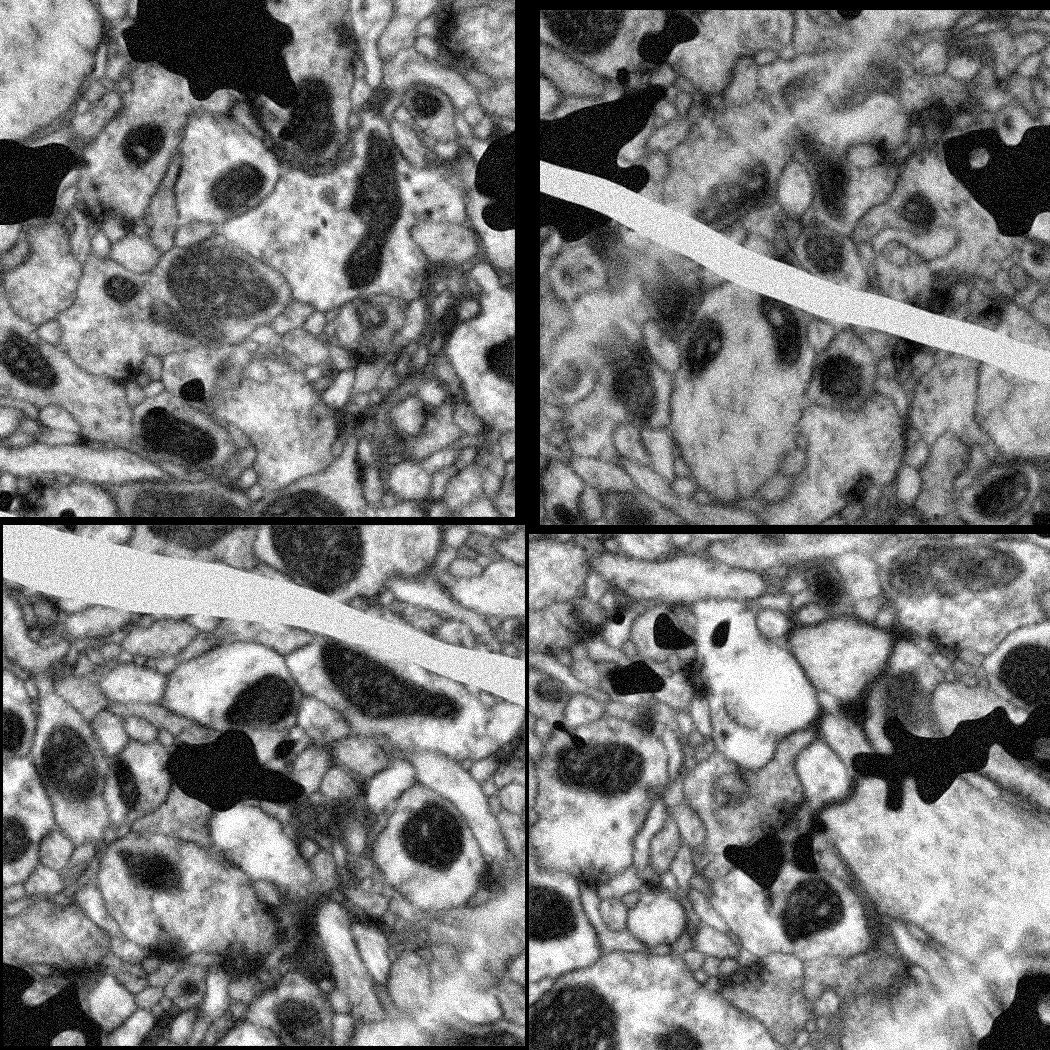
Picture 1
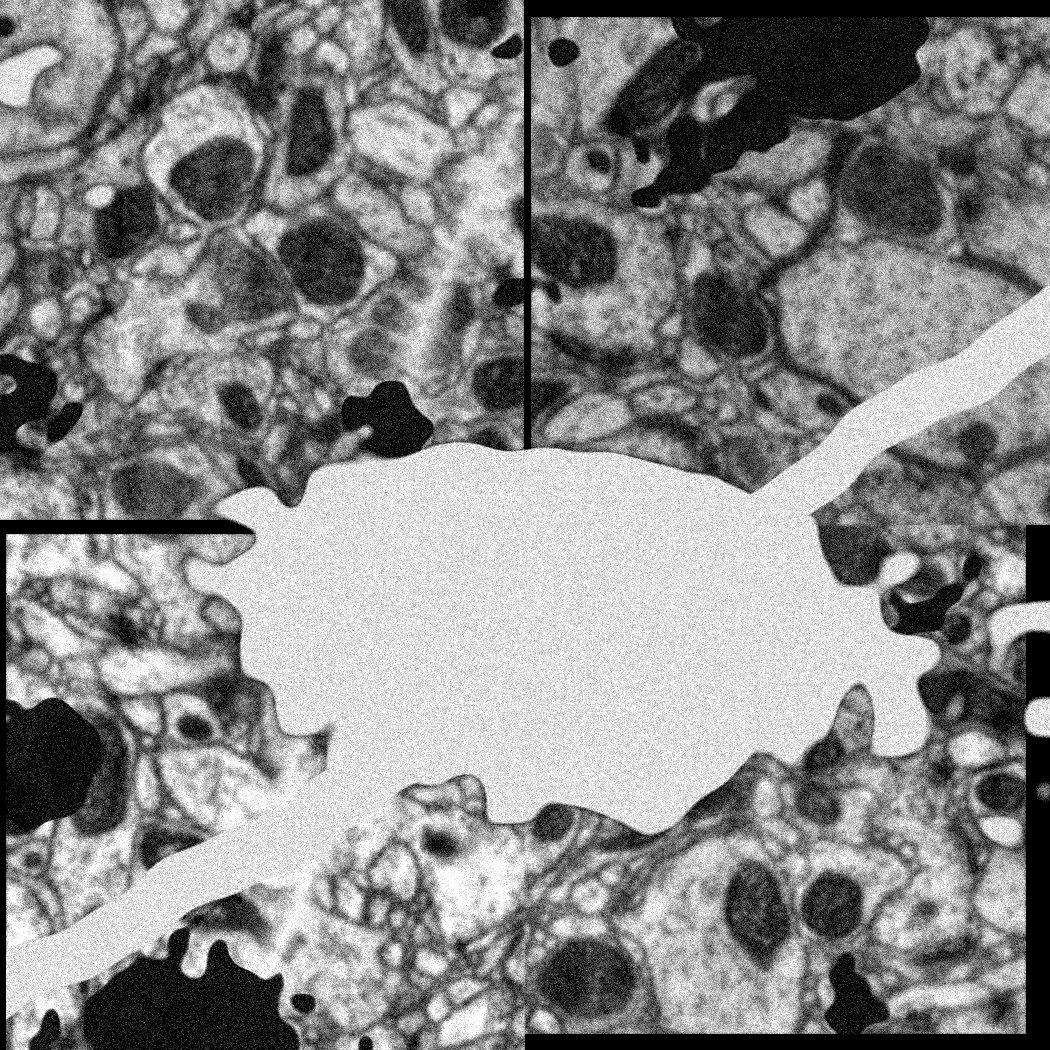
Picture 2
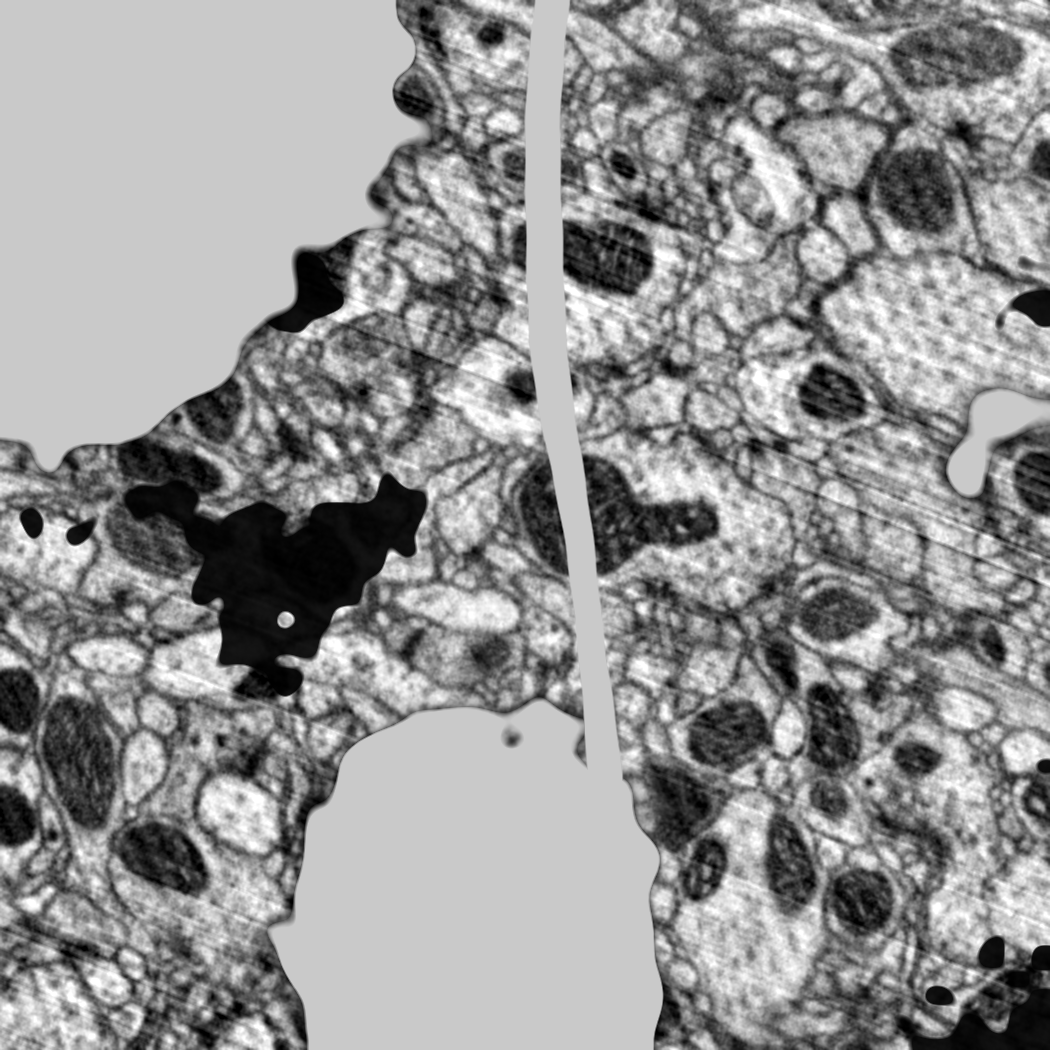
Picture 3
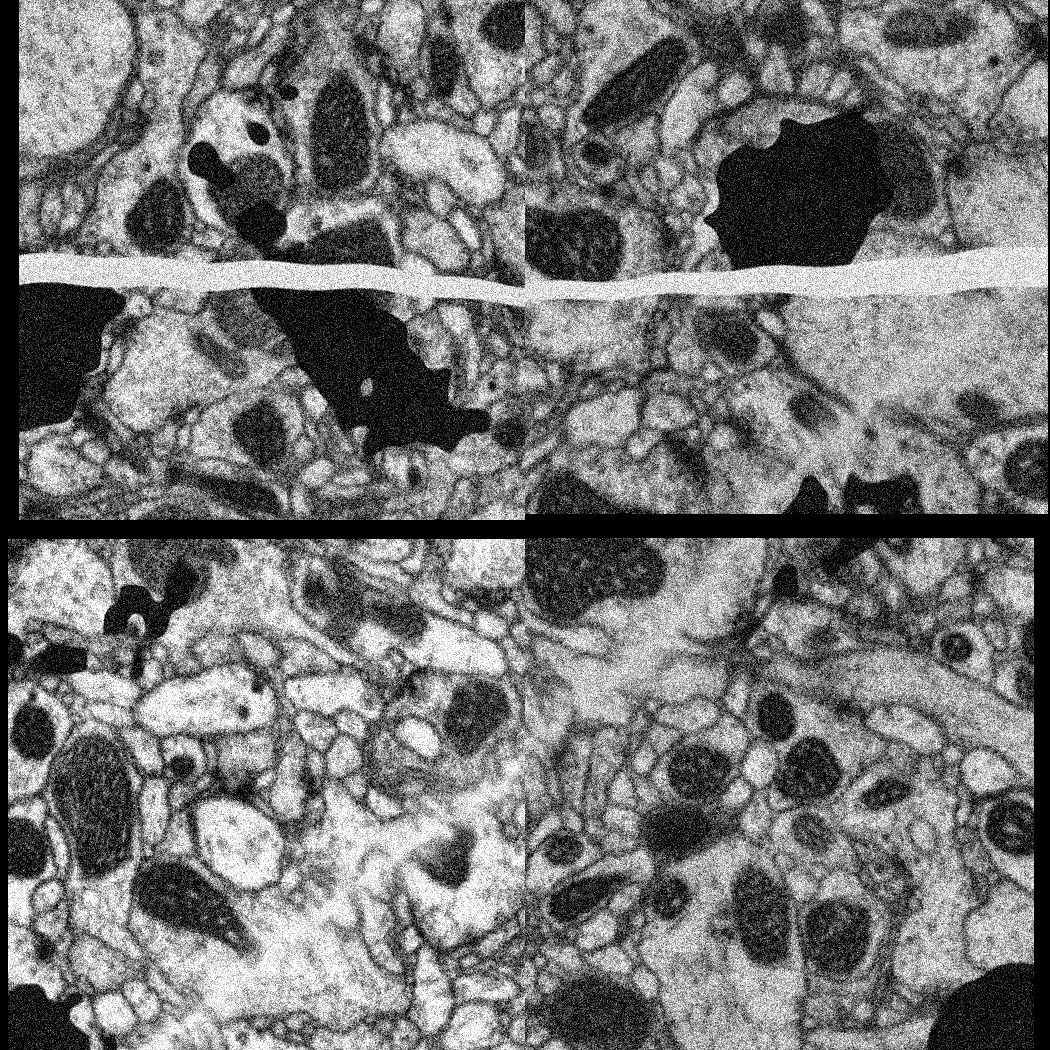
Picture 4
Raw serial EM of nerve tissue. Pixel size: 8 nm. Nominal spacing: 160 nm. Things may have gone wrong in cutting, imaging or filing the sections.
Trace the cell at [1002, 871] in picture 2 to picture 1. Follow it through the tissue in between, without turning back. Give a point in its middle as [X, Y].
[1029, 410]

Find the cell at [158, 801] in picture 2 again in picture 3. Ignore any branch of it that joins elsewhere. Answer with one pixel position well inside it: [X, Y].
[144, 763]

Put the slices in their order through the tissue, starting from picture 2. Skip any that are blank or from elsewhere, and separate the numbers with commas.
2, 4, 3, 1

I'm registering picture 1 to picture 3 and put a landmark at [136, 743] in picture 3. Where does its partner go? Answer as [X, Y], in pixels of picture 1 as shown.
[136, 767]

